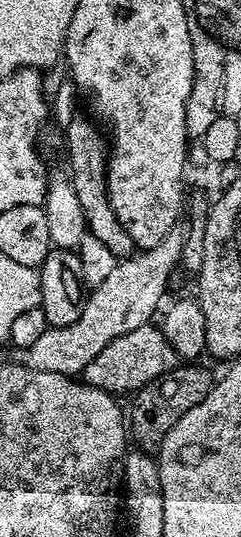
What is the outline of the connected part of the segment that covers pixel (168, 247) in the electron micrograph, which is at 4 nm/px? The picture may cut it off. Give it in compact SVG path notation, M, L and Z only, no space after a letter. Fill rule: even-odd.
M172 229L165 233L159 244L119 261L109 277L90 292L88 299L86 296L79 308L79 315L68 327L48 326L35 342L25 348L21 357L22 365L34 371L78 376L85 365L89 365L89 361L93 361L93 357L97 357L105 345L109 345L109 341L125 333L133 333L133 329L148 326L152 322L151 314L160 310L159 302L167 291L167 282L183 251L185 255L183 235L179 229Z

